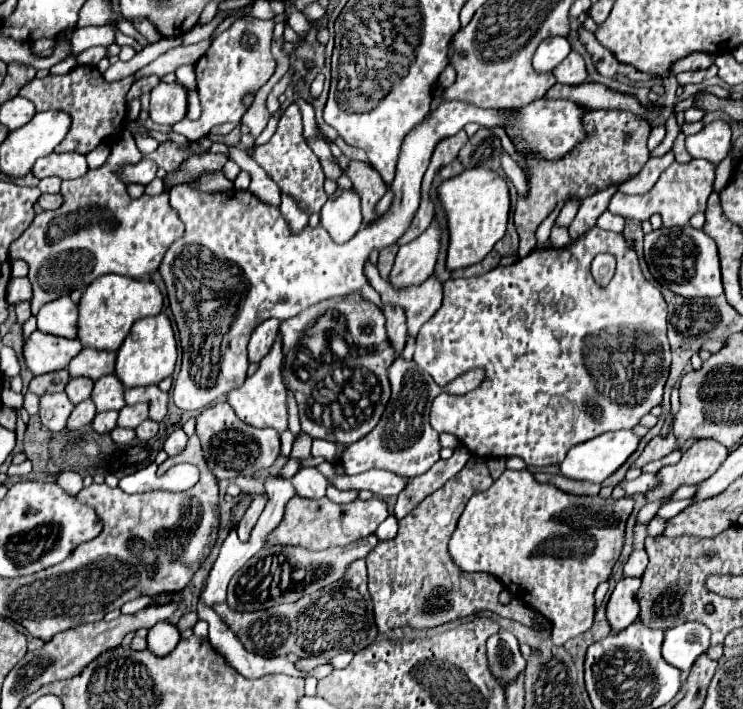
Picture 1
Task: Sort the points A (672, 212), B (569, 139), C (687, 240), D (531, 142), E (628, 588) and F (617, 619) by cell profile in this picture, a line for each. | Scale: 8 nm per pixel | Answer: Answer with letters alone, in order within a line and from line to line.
A
B D
C
E F

